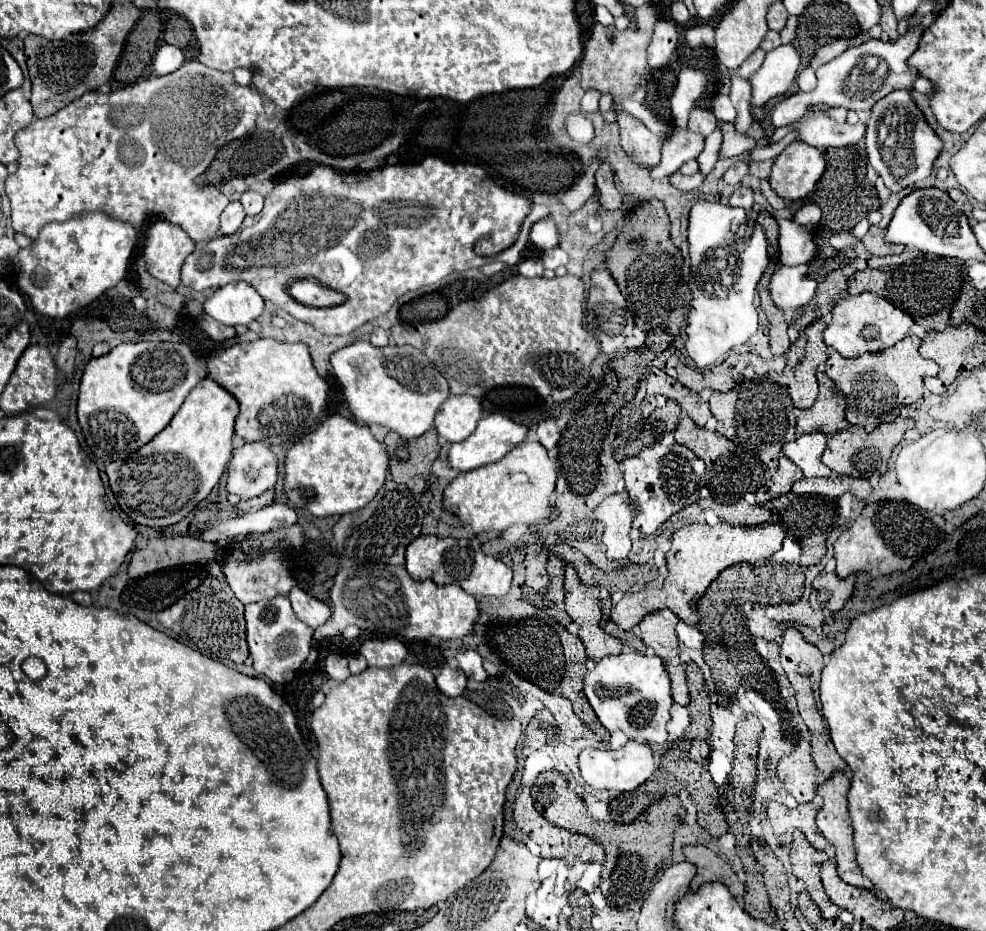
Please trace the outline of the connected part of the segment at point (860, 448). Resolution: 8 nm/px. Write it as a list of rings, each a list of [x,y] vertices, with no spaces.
[[[897,417],[893,423],[881,423],[873,431],[867,431],[859,425],[851,425],[839,433],[829,435],[827,449],[823,453],[823,463],[835,473],[851,477],[869,477],[873,473],[885,473],[893,449],[901,443],[903,433],[913,425],[915,425],[913,419],[903,419],[903,417]]]

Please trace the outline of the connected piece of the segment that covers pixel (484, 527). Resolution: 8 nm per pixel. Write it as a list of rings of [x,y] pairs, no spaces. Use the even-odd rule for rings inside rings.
[[[523,441],[515,449],[511,449],[501,461],[487,465],[485,469],[475,469],[473,473],[459,473],[443,491],[443,509],[449,515],[455,515],[465,527],[471,527],[471,531],[475,535],[489,533],[489,531],[503,533],[509,527],[519,525],[519,523],[539,529],[539,527],[545,527],[551,521],[555,521],[559,515],[557,507],[551,503],[551,497],[555,491],[555,481],[557,481],[557,467],[547,457],[547,449],[537,441],[533,441],[533,443]]]

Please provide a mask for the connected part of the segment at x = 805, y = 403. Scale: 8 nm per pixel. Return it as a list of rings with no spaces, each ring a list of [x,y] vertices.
[[[815,321],[813,325],[801,331],[799,339],[791,345],[787,353],[787,367],[781,373],[781,381],[777,385],[785,385],[789,389],[789,401],[795,405],[797,411],[803,407],[811,407],[817,399],[817,367],[825,363],[825,321]]]

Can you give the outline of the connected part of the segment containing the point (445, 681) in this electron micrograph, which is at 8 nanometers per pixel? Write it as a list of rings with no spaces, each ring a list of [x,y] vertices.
[[[443,667],[443,671],[437,675],[437,687],[447,697],[457,697],[465,689],[465,673],[461,673],[459,667]]]

